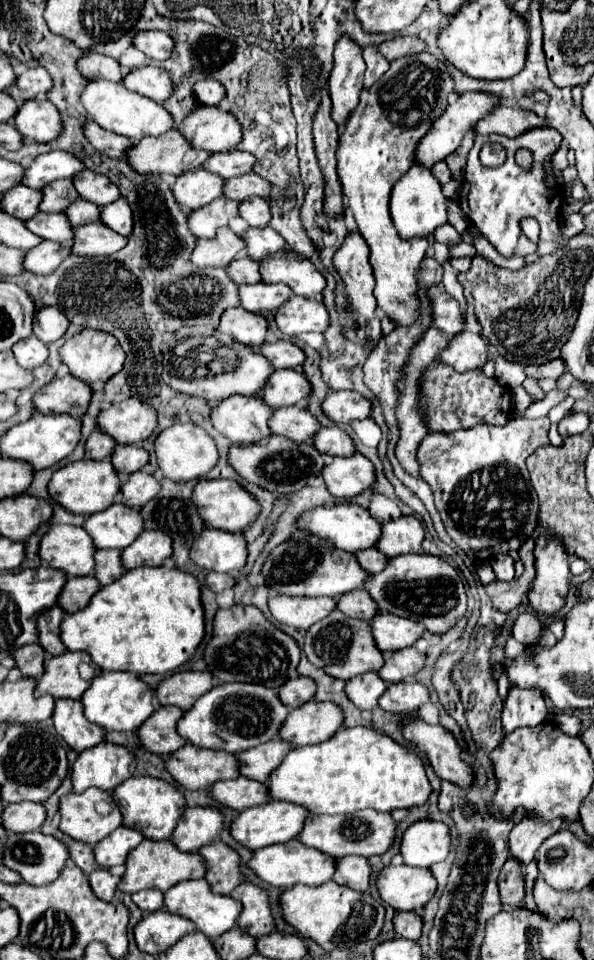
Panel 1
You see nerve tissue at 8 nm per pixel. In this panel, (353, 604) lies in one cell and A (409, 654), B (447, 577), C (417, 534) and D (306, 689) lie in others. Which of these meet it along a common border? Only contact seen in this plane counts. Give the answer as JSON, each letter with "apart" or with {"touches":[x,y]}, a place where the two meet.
{"A":"apart","B":{"touches":[371,597]},"C":"apart","D":"apart"}

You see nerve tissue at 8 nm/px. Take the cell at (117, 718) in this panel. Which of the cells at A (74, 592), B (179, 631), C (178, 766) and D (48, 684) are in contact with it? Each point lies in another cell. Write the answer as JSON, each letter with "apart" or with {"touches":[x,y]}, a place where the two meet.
{"A":"apart","B":{"touches":[121,670]},"C":"apart","D":{"touches":[84,691]}}

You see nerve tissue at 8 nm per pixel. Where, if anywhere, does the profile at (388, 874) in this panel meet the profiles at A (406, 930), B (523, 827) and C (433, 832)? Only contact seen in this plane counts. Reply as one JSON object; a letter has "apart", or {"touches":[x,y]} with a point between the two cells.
{"A":{"touches":[410,911]},"B":"apart","C":{"touches":[415,867]}}

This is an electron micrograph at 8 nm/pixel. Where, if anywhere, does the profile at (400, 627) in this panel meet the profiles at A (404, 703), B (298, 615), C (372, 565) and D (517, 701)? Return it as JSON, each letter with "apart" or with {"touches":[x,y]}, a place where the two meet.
{"A":"apart","B":"apart","C":"apart","D":"apart"}

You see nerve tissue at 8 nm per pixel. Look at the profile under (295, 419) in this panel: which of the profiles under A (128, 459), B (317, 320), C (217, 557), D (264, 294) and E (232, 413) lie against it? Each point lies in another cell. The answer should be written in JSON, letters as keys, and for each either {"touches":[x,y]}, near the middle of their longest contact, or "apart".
{"A":"apart","B":"apart","C":"apart","D":"apart","E":{"touches":[267,422]}}

